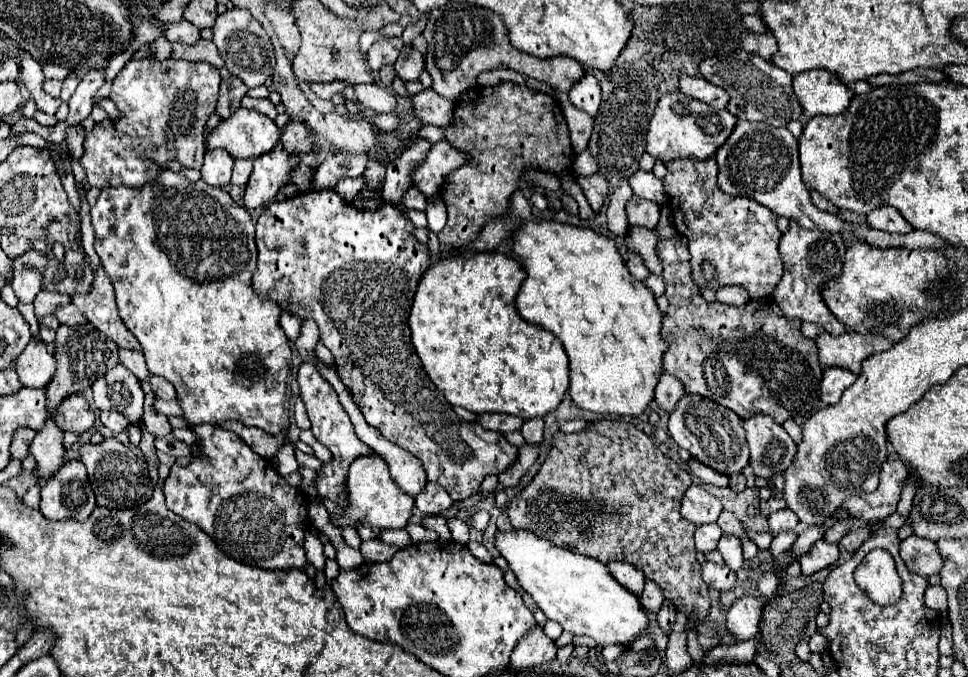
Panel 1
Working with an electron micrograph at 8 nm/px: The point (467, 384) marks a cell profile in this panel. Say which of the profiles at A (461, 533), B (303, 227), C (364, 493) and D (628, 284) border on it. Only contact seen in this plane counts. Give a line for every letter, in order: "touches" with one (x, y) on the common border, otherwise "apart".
A: apart
B: touches (415, 348)
C: apart
D: touches (538, 325)

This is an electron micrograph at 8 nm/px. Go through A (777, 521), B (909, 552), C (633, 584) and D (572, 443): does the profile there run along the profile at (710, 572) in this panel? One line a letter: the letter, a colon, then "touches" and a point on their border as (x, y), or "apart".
A: apart
B: apart
C: apart
D: touches (703, 578)

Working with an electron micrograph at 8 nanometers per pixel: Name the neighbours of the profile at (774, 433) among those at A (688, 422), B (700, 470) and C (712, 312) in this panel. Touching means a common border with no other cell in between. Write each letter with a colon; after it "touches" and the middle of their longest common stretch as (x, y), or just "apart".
A: touches (746, 440)
B: apart
C: touches (767, 415)

